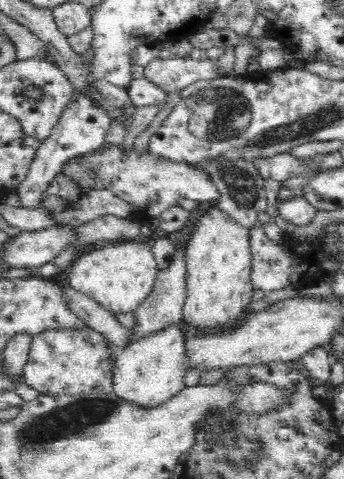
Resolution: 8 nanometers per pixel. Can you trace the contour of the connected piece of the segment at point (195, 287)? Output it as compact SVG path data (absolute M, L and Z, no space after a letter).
M220 207L198 217L192 236L182 250L185 256L187 295L183 306L184 325L190 330L228 327L247 314L253 294L250 227L242 225Z

